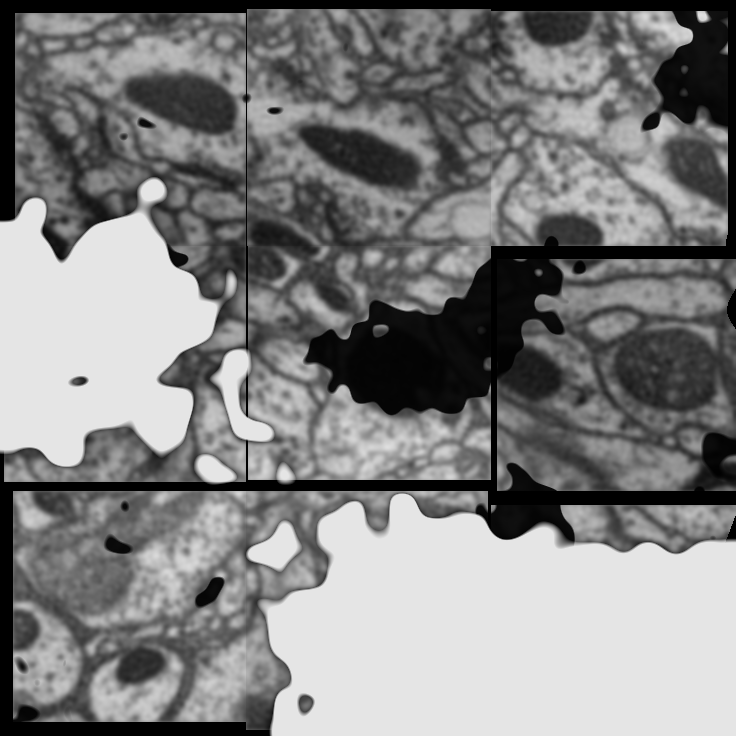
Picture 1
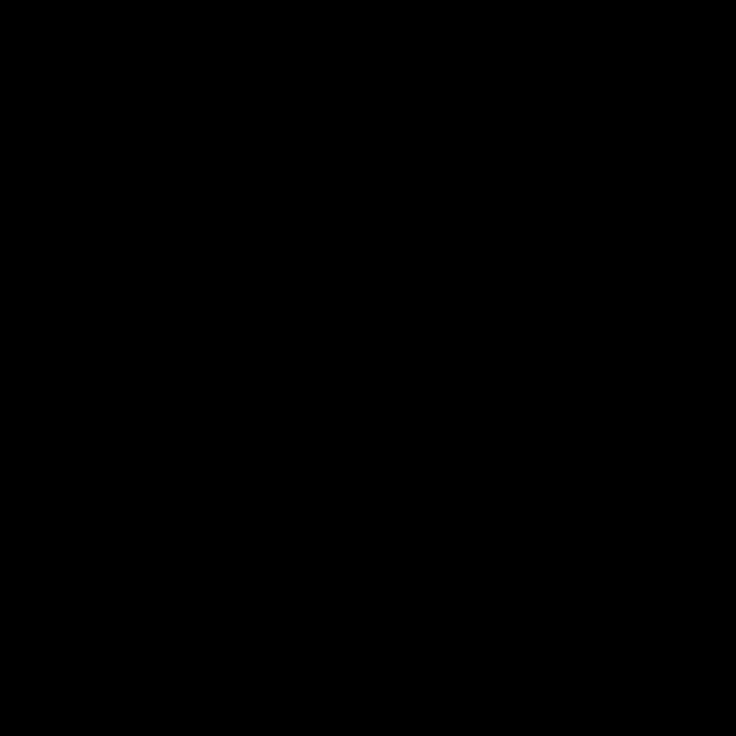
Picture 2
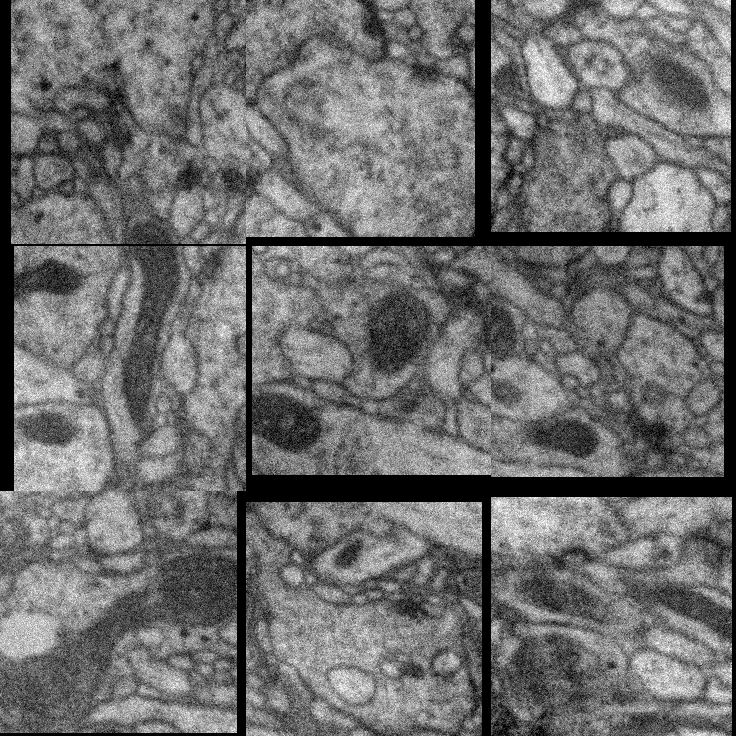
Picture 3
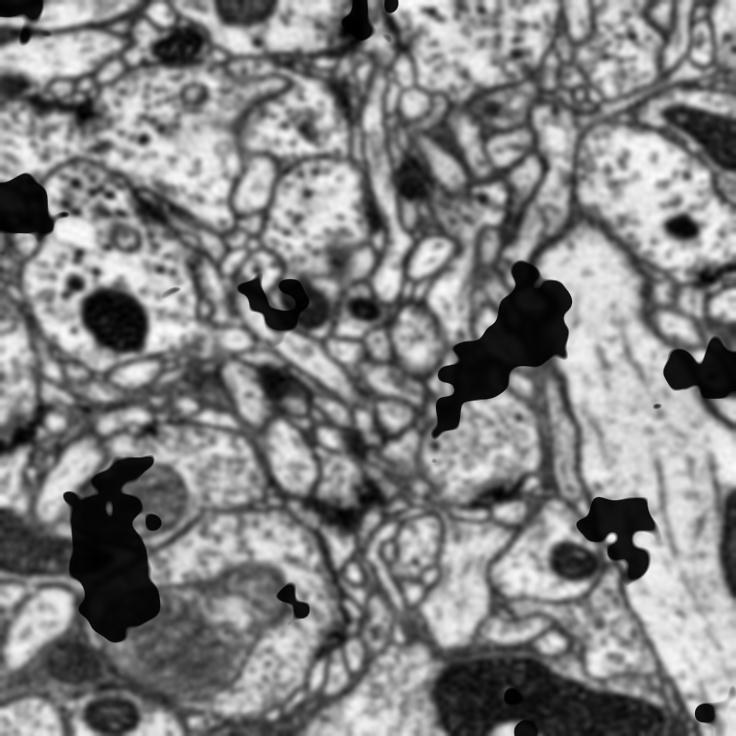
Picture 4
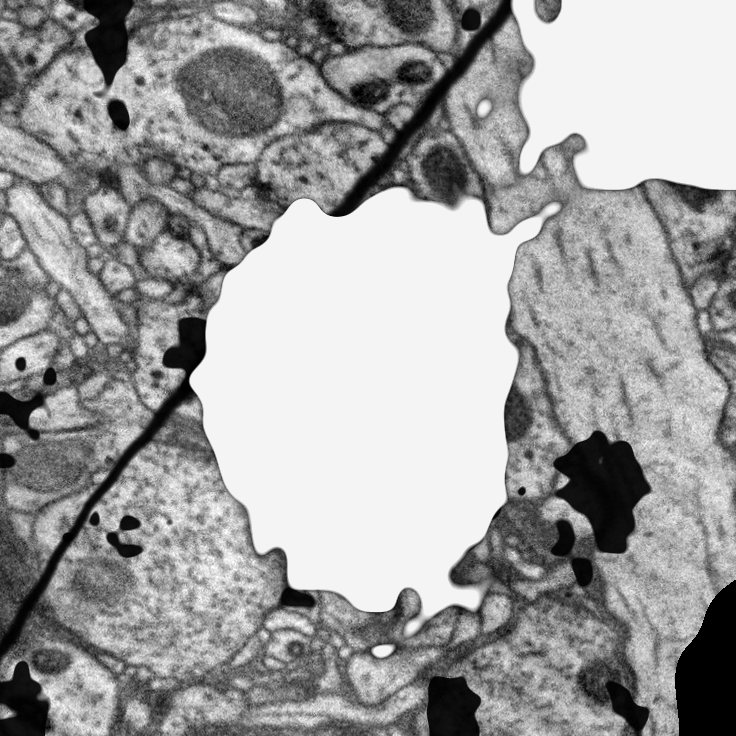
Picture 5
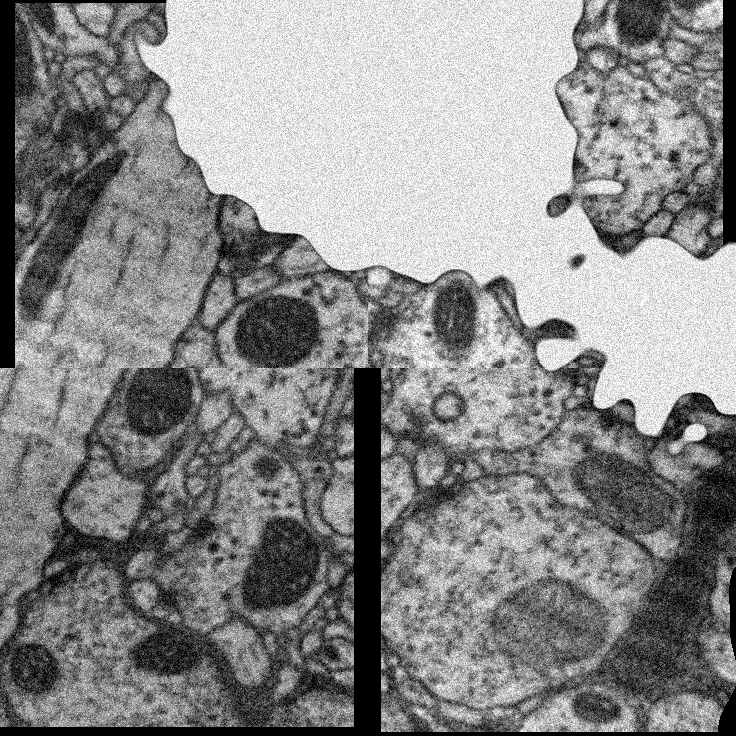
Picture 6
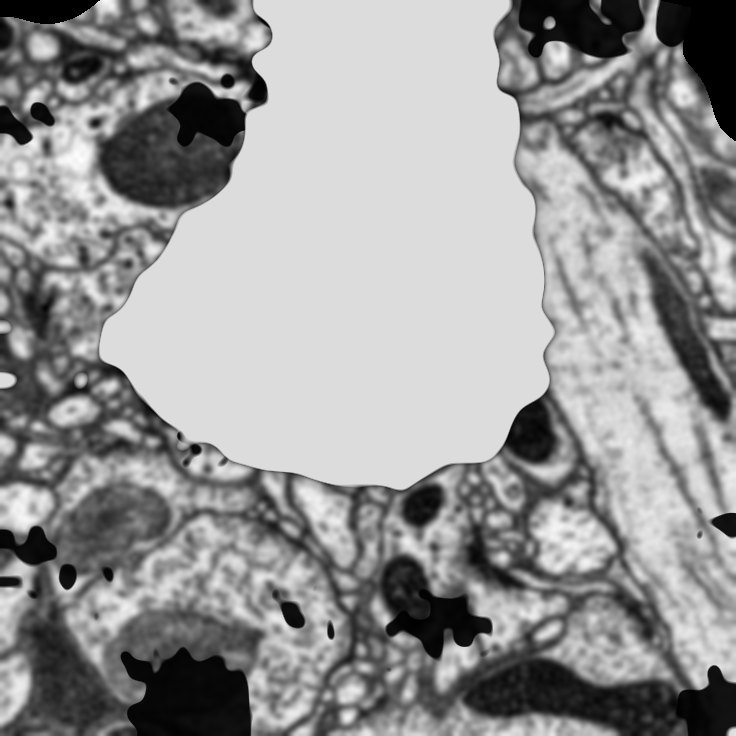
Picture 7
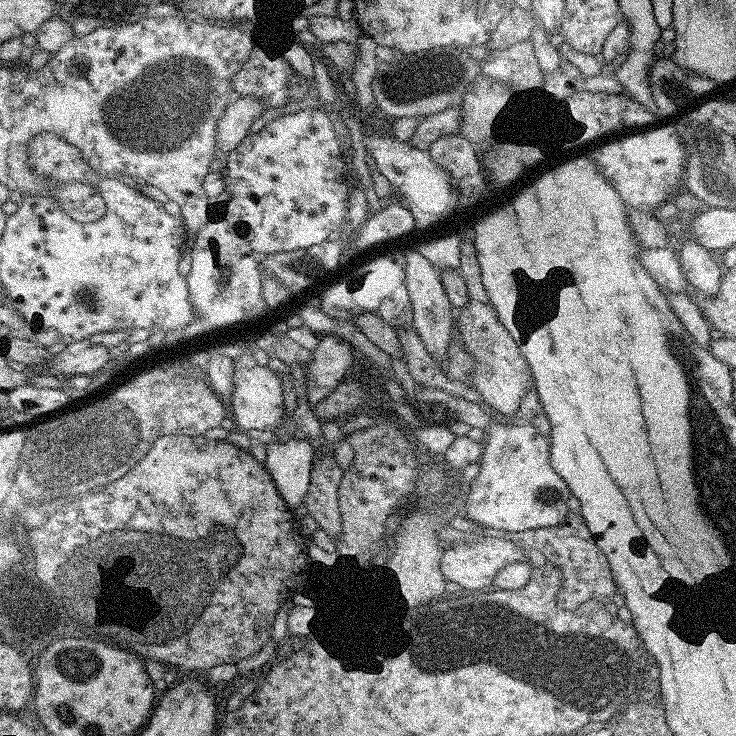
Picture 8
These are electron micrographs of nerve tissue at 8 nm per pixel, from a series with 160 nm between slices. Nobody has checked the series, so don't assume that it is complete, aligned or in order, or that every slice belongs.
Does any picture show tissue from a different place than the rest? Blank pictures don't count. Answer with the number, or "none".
3

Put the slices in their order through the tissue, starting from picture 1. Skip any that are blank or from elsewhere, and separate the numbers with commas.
1, 4, 8, 7, 6, 5

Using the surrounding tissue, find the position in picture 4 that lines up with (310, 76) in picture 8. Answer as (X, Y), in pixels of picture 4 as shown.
(346, 115)

